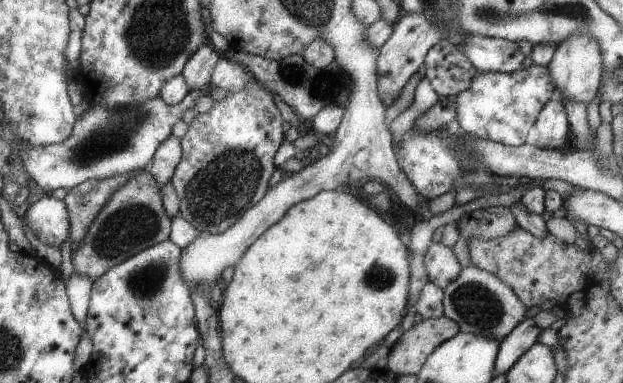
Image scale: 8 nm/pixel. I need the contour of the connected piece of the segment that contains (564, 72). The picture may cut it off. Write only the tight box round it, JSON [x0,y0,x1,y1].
[547,35,603,106]

